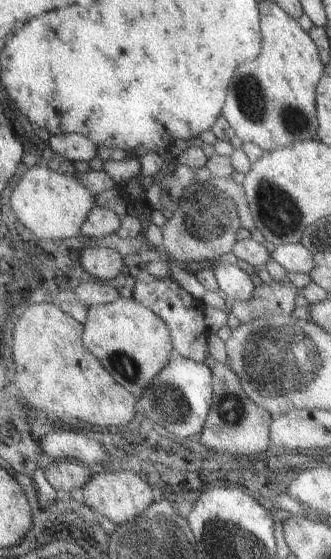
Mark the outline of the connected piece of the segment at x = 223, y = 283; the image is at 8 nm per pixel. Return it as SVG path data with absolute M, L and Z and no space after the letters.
M214 261L211 271L214 280L216 280L216 286L222 294L242 302L252 296L254 286L247 272L244 272L243 269L231 264Z

